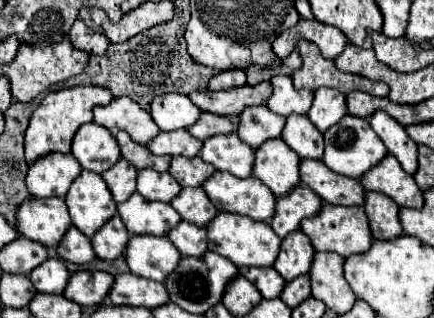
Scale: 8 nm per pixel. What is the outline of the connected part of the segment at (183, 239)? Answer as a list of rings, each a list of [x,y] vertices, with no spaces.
[[[181,221],[177,227],[173,227],[173,231],[167,237],[185,257],[187,255],[199,257],[207,251],[207,231],[187,221]]]

